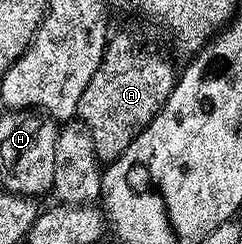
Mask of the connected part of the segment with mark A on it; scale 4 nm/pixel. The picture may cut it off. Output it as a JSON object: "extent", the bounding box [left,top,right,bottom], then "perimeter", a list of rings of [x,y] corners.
{"extent":[77,31,177,164],"perimeter":[[[119,31],[107,40],[101,65],[97,73],[89,77],[81,101],[77,119],[93,137],[95,156],[100,164],[117,161],[125,149],[143,132],[145,125],[153,121],[161,105],[175,88],[177,67],[167,59],[162,59],[155,51],[146,51],[127,31]]]}

